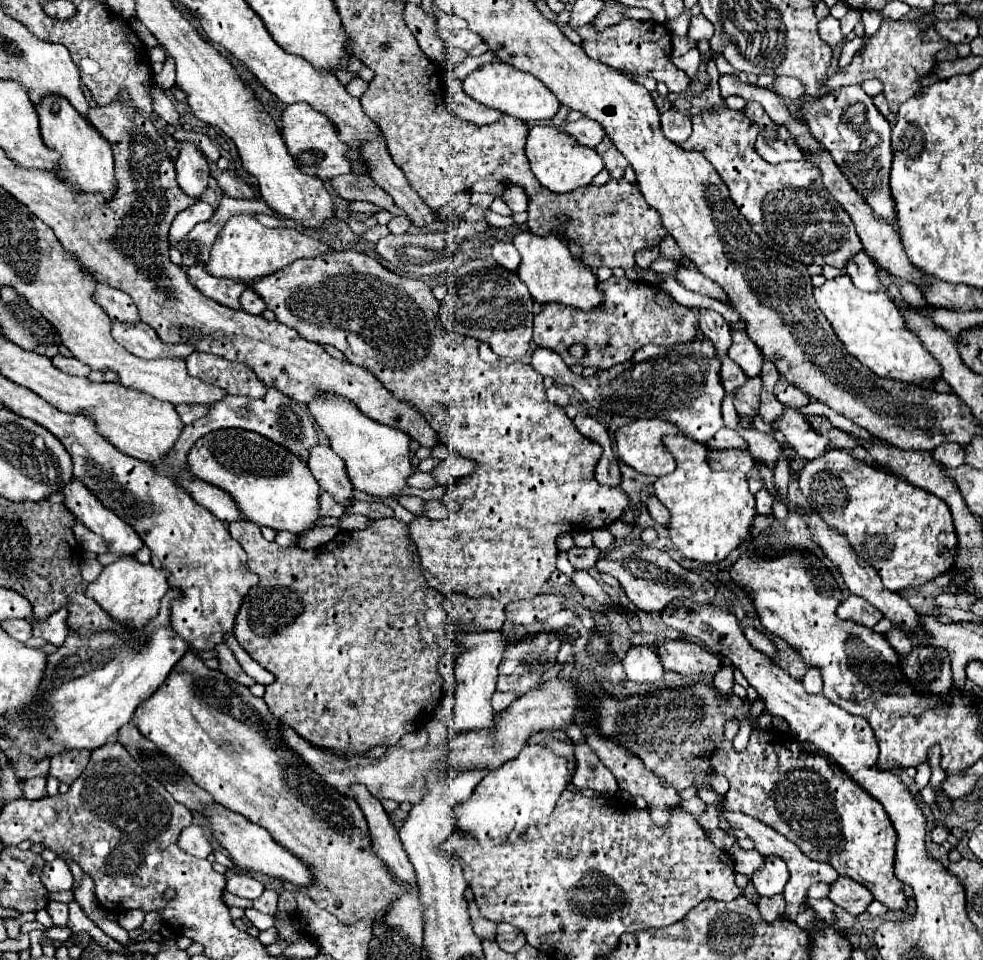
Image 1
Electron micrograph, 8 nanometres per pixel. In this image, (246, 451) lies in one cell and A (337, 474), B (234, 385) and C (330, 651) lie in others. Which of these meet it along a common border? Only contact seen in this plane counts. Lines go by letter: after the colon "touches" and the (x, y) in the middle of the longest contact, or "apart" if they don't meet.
A: touches (313, 476)
B: apart
C: touches (253, 522)

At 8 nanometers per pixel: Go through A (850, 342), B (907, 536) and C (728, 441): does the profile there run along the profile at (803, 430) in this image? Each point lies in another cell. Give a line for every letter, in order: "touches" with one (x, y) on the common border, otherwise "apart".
A: apart
B: touches (817, 456)
C: apart

